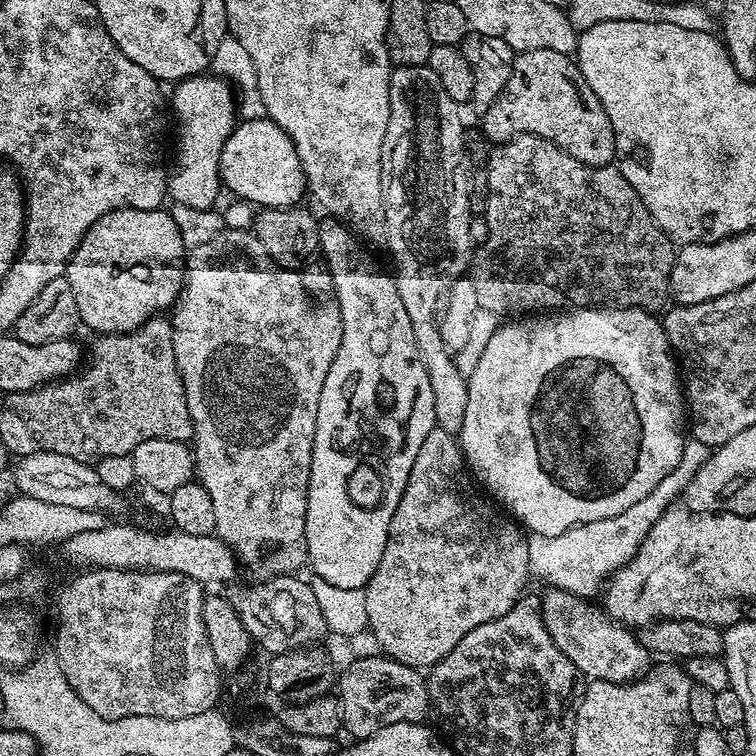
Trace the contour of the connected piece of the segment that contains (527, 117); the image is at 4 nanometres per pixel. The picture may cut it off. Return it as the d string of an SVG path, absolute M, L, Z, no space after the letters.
M530 50L519 53L512 67L510 82L506 82L502 94L494 98L490 107L483 109L482 116L484 116L484 132L492 142L511 140L513 136L519 135L540 136L560 148L565 155L591 168L611 165L616 155L610 120L606 118L604 108L601 107L596 96L590 91L582 90L578 69L573 57L567 52Z

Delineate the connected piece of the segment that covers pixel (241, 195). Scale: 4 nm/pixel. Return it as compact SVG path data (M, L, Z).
M269 118L243 119L237 123L231 139L220 155L220 178L225 189L233 192L233 197L247 202L253 206L290 208L301 203L306 196L306 181L304 169L300 167L300 159L296 153L294 142Z

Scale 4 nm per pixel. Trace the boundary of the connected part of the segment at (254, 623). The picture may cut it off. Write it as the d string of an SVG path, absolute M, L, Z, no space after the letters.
M278 574L274 580L265 584L256 584L253 588L227 589L228 601L234 606L242 626L257 645L260 644L272 656L280 656L283 652L295 652L298 648L307 648L320 642L326 636L328 627L322 618L322 606L318 606L318 598L314 598L314 590L307 579L299 580L296 574Z

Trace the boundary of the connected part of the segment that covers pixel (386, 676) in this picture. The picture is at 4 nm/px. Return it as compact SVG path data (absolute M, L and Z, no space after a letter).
M383 654L364 656L348 668L348 673L338 680L338 699L342 709L342 724L353 732L353 737L372 736L380 728L394 722L418 724L430 716L428 681L419 668L411 668Z

